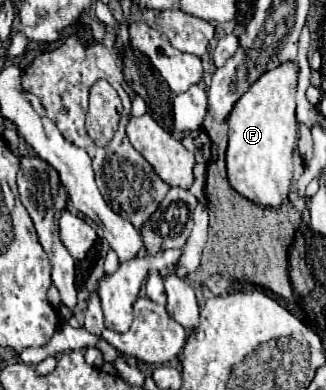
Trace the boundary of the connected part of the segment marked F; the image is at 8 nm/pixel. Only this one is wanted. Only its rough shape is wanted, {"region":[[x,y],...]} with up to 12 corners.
{"region":[[297,64],[229,114],[229,184],[279,208],[297,148]]}

